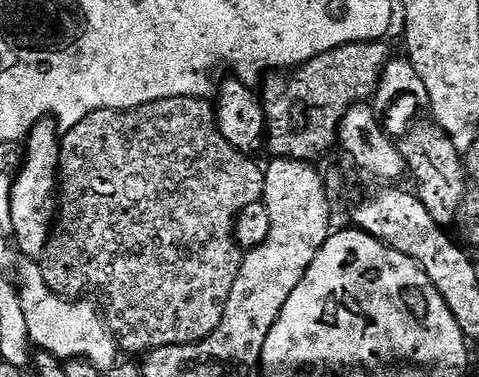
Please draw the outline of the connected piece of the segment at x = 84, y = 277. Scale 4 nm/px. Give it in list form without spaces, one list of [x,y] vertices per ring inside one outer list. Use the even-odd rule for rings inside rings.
[[[169,98],[156,100],[152,104],[138,106],[134,110],[97,110],[71,130],[65,131],[60,138],[58,151],[58,173],[60,175],[60,193],[56,198],[56,217],[52,223],[50,239],[40,259],[40,277],[53,294],[71,300],[81,299],[89,290],[98,293],[97,305],[104,315],[106,329],[114,335],[119,351],[145,355],[152,350],[165,346],[183,346],[204,340],[220,324],[224,308],[228,304],[228,292],[236,284],[244,252],[234,239],[234,222],[238,214],[248,204],[262,200],[264,192],[264,170],[254,163],[255,159],[242,154],[224,136],[220,136],[218,116],[215,107],[209,101],[200,98]]]

